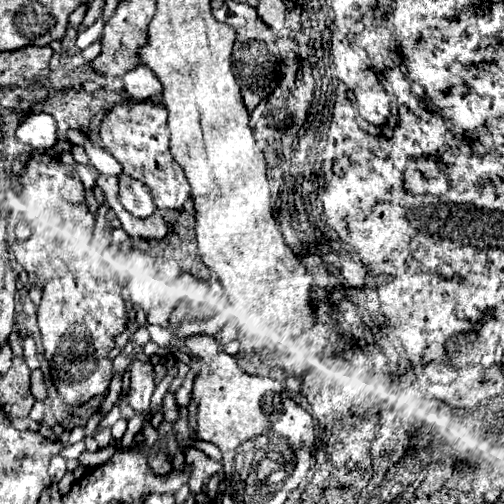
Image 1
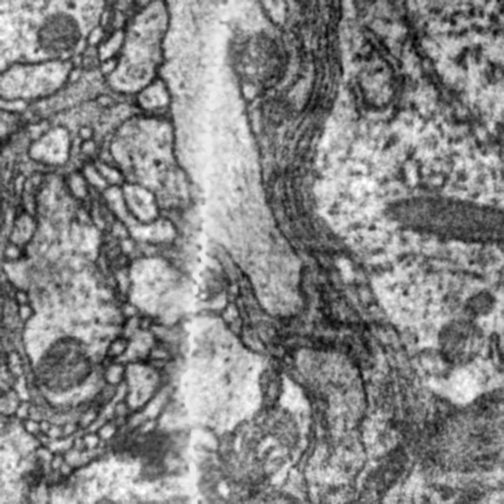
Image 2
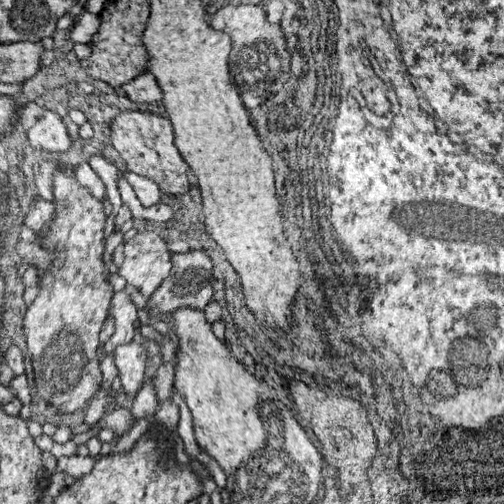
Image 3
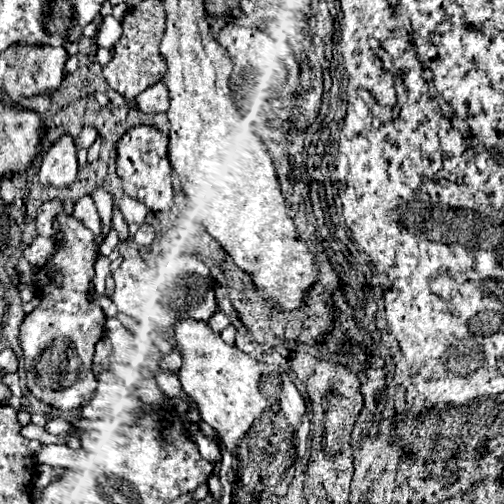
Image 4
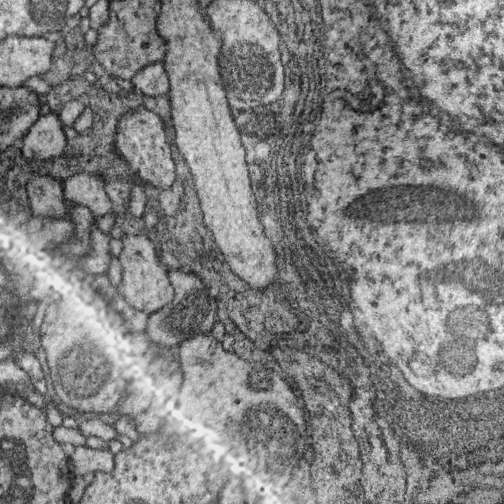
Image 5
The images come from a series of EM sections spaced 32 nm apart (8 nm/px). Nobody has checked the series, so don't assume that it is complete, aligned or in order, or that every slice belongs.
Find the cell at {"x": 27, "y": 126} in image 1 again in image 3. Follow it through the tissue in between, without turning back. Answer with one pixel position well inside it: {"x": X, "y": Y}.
{"x": 52, "y": 135}

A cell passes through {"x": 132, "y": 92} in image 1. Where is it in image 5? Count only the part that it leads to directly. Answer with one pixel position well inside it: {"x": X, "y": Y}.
{"x": 153, "y": 81}

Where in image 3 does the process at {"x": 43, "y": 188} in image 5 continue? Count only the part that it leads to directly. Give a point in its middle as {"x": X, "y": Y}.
{"x": 44, "y": 175}

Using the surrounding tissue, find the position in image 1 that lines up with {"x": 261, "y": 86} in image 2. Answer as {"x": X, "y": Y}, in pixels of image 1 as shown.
{"x": 261, "y": 93}

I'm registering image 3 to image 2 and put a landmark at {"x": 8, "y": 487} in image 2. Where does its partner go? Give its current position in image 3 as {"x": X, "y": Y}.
{"x": 13, "y": 498}

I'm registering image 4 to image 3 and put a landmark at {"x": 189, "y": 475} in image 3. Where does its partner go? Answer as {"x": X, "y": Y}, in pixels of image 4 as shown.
{"x": 198, "y": 456}

